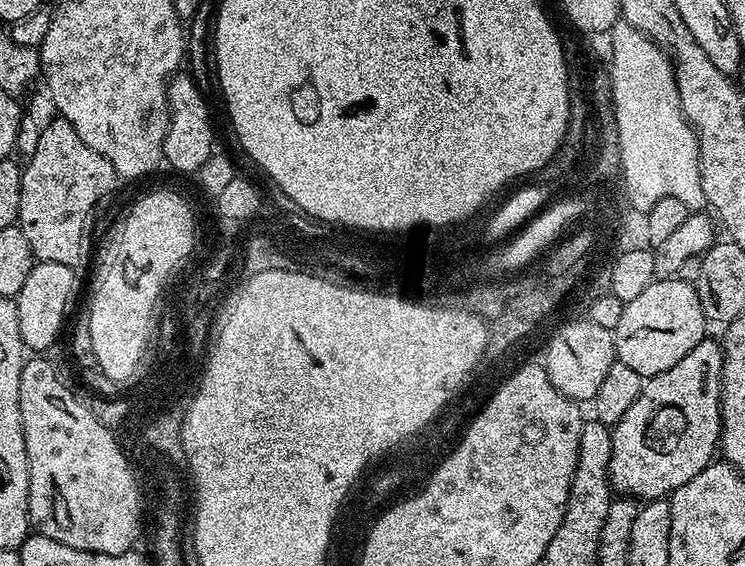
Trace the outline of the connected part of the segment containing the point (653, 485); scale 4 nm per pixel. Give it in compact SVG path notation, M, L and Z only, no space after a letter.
M706 338L670 370L645 379L634 406L612 428L608 482L621 497L659 500L713 463L720 443L720 379L724 349Z

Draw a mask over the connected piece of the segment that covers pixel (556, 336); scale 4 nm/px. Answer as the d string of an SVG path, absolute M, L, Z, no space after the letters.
M586 318L564 324L548 340L542 363L553 386L566 398L590 402L598 394L610 366L617 363L613 329L598 326Z

